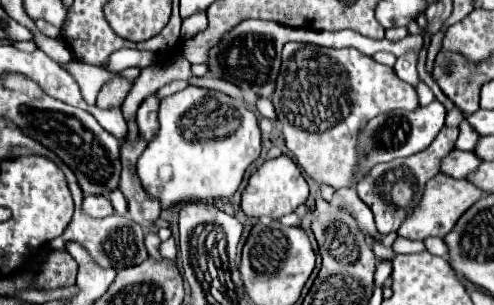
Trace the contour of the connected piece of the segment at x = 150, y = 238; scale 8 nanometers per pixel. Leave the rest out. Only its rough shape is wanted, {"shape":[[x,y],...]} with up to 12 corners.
{"shape":[[147,233],[144,244],[148,254],[158,261],[161,240],[156,233]]}

